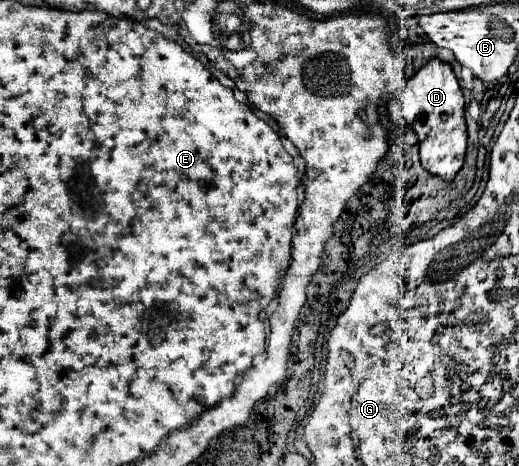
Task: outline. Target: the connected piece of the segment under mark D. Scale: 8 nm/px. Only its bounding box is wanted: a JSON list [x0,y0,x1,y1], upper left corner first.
[398,59,468,181]

